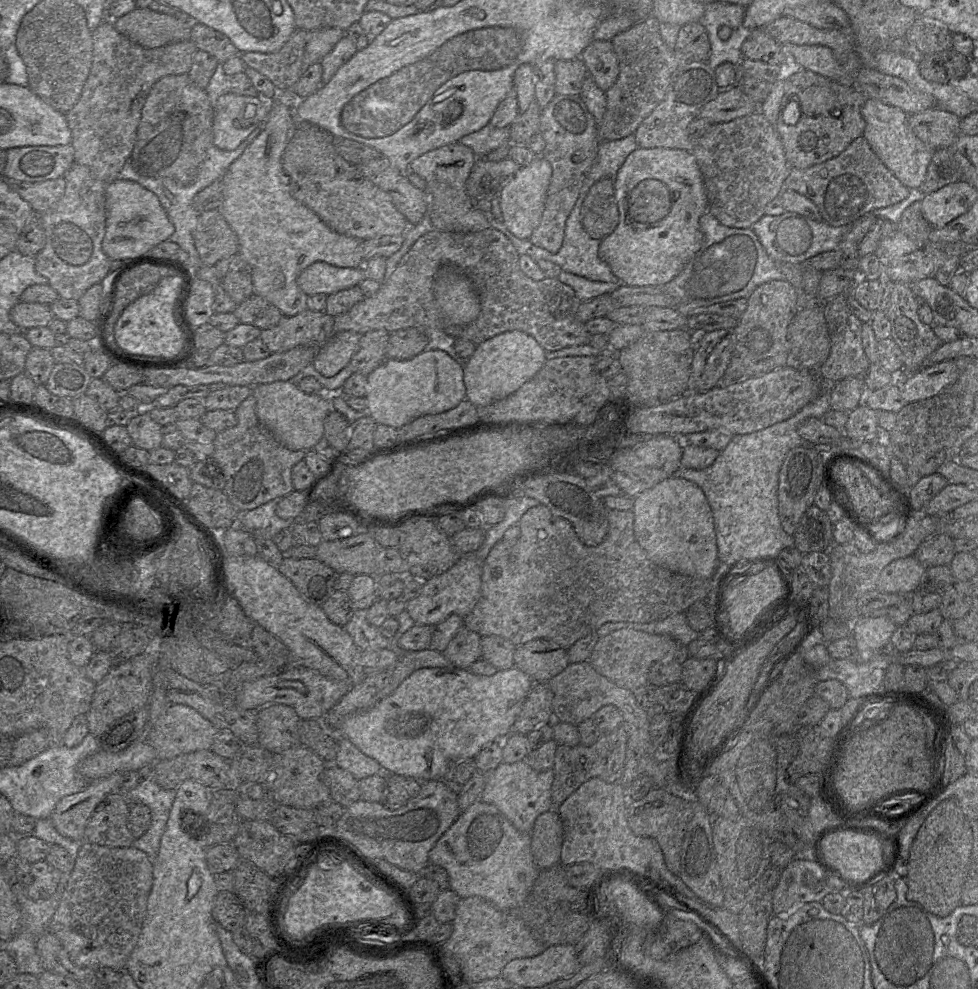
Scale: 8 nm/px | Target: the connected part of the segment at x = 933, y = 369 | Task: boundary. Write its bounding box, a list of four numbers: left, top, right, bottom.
[901,361,960,403]

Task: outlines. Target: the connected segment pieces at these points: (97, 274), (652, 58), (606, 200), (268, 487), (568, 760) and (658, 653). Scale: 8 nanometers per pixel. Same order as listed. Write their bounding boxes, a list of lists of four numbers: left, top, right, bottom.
[[35,163,111,301],[597,15,696,143],[581,178,619,241],[212,394,307,512],[551,724,627,809],[588,628,690,691]]

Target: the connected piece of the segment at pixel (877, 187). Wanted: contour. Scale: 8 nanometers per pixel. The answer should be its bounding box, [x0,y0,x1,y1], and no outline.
[785,137,911,227]

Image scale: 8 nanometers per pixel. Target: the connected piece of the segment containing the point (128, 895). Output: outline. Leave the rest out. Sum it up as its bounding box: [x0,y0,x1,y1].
[49,841,153,971]

